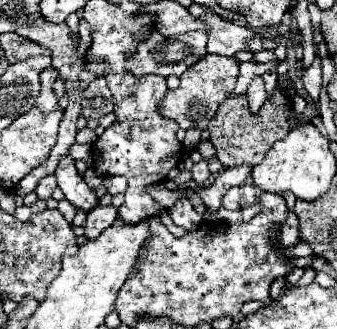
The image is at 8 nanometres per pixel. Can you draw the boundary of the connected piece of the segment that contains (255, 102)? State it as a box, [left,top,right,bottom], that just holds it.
[247,77,267,115]

